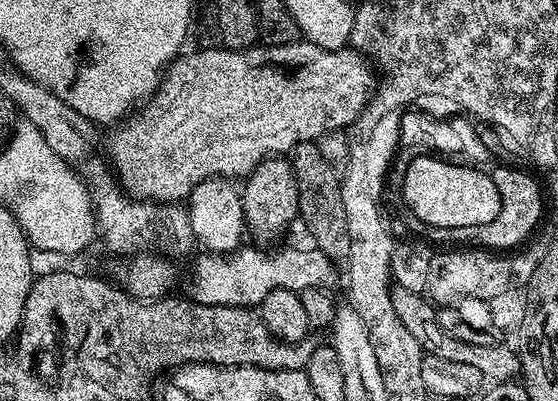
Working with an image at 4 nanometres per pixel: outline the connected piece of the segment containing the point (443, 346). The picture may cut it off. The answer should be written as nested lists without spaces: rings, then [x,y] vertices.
[[[395,285],[391,289],[391,300],[398,320],[409,329],[424,353],[436,355],[444,361],[458,361],[464,365],[473,365],[477,373],[481,373],[487,381],[509,383],[520,378],[523,366],[519,360],[518,350],[511,348],[510,351],[509,348],[503,347],[504,345],[473,345],[461,341],[461,337],[453,337],[453,333],[445,333],[445,329],[441,329],[437,318],[436,304],[426,294],[409,292]]]

